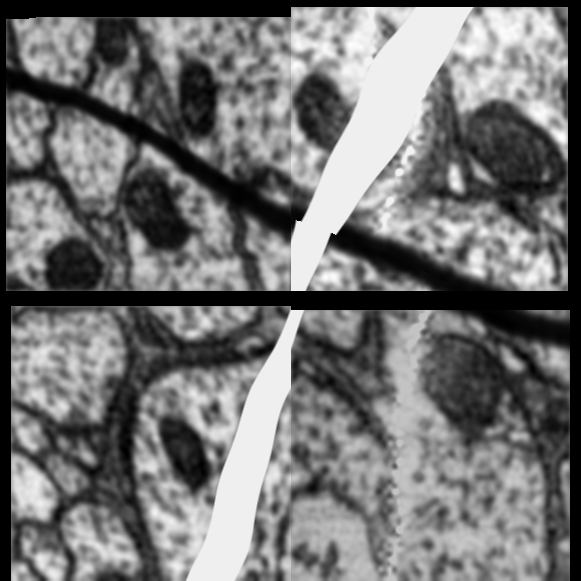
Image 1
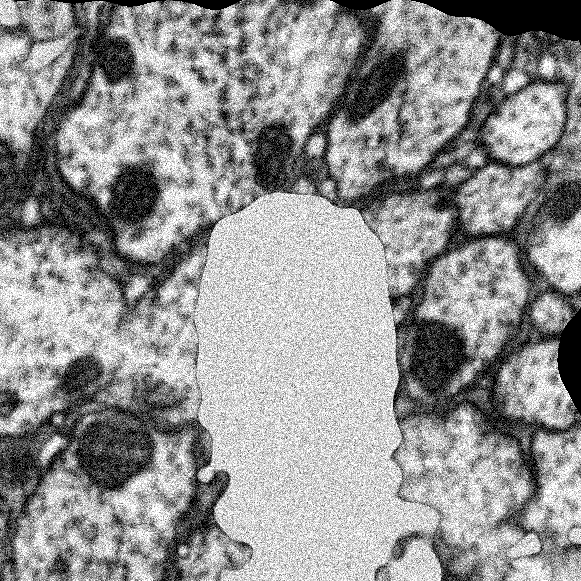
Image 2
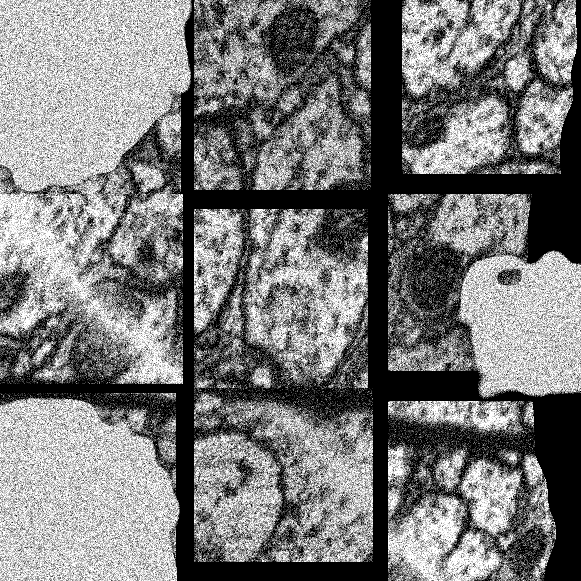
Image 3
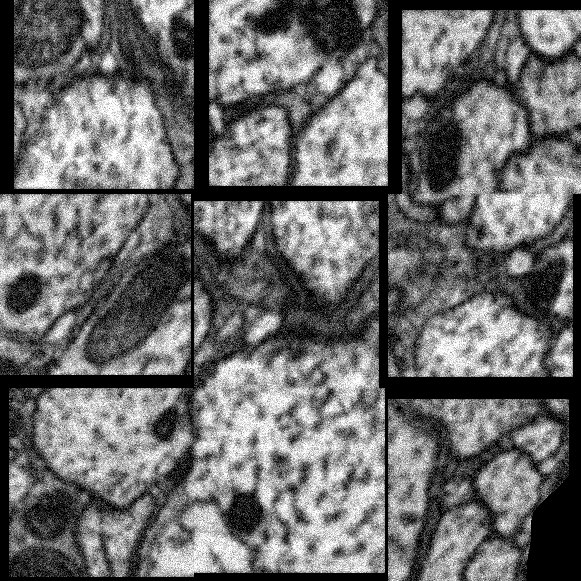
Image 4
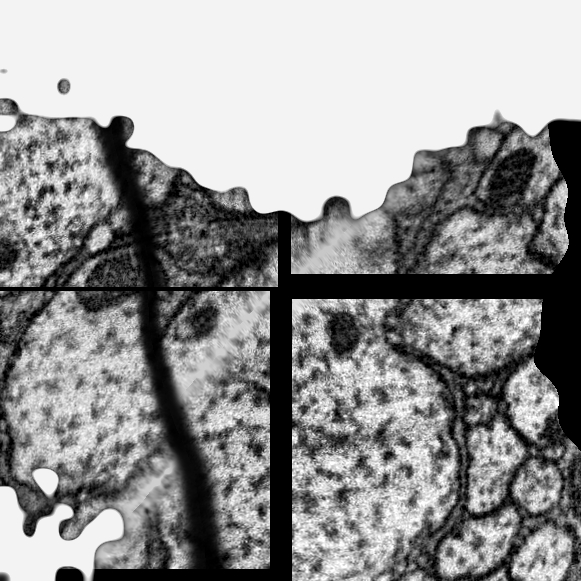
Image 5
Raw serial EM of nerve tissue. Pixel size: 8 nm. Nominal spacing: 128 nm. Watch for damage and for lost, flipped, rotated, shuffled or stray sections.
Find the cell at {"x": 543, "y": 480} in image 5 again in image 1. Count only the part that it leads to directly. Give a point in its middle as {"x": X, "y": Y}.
{"x": 41, "y": 546}

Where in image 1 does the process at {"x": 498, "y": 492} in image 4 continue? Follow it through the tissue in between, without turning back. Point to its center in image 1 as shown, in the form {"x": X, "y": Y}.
{"x": 16, "y": 488}

